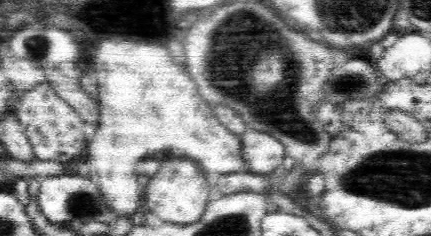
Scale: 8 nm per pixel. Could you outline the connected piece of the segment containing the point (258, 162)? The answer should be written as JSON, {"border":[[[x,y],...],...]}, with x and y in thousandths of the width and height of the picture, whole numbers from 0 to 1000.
{"border":[[[573,547],[555,576],[564,678],[573,716],[589,733],[626,737],[652,708],[661,665],[661,619],[629,572]]]}

